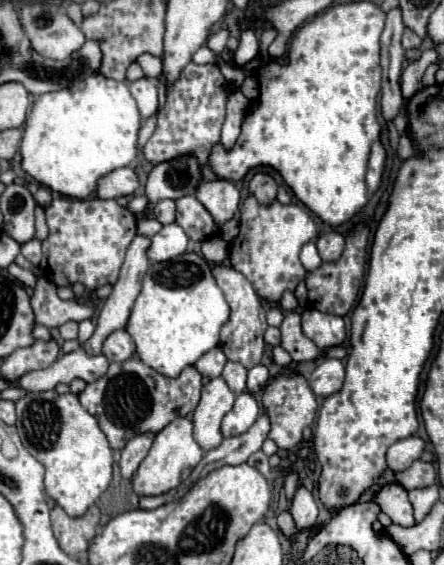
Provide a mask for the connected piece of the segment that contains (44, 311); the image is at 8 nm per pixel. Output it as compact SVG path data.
M38 278L30 302L34 310L34 322L46 328L58 328L70 320L80 322L92 318L94 306L98 304L88 296L86 300L78 300L78 302L64 302L56 296L56 286L46 278Z

